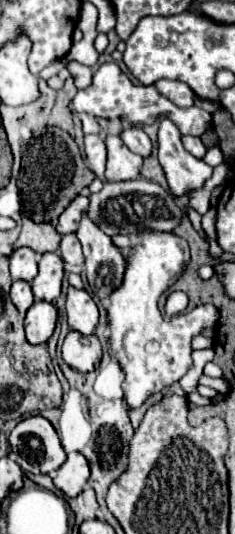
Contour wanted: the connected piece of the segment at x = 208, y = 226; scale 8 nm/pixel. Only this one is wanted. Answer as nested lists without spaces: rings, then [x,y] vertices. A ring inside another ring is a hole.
[[[210,208],[202,218],[202,230],[206,232],[208,242],[216,240],[216,208]]]

